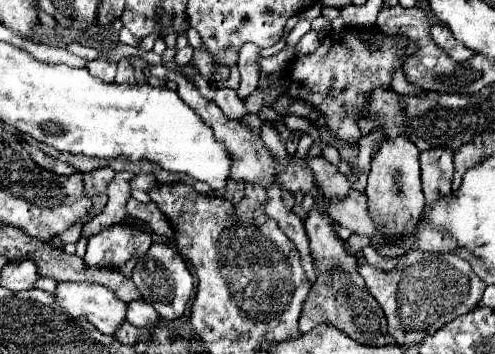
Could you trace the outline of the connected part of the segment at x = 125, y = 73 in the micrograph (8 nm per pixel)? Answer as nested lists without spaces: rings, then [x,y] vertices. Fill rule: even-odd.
[[[123,59],[117,63],[117,77],[115,77],[115,81],[117,81],[117,83],[131,83],[131,81],[135,81],[133,69],[131,69],[129,63],[123,61]]]

